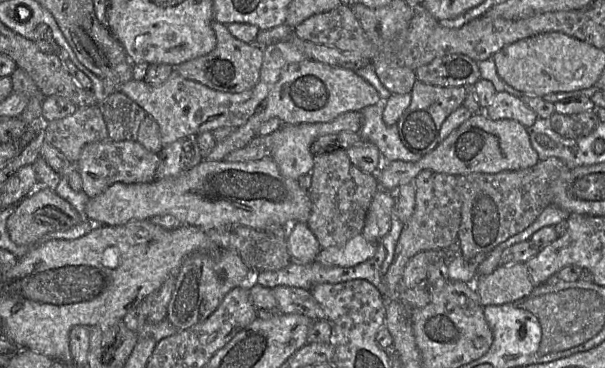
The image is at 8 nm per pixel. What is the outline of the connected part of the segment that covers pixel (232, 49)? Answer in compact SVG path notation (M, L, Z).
M213 20L211 27L216 36L215 48L206 55L179 64L175 67L175 73L217 91L241 93L252 89L260 78L263 48L255 43L245 43L235 38L225 24Z

